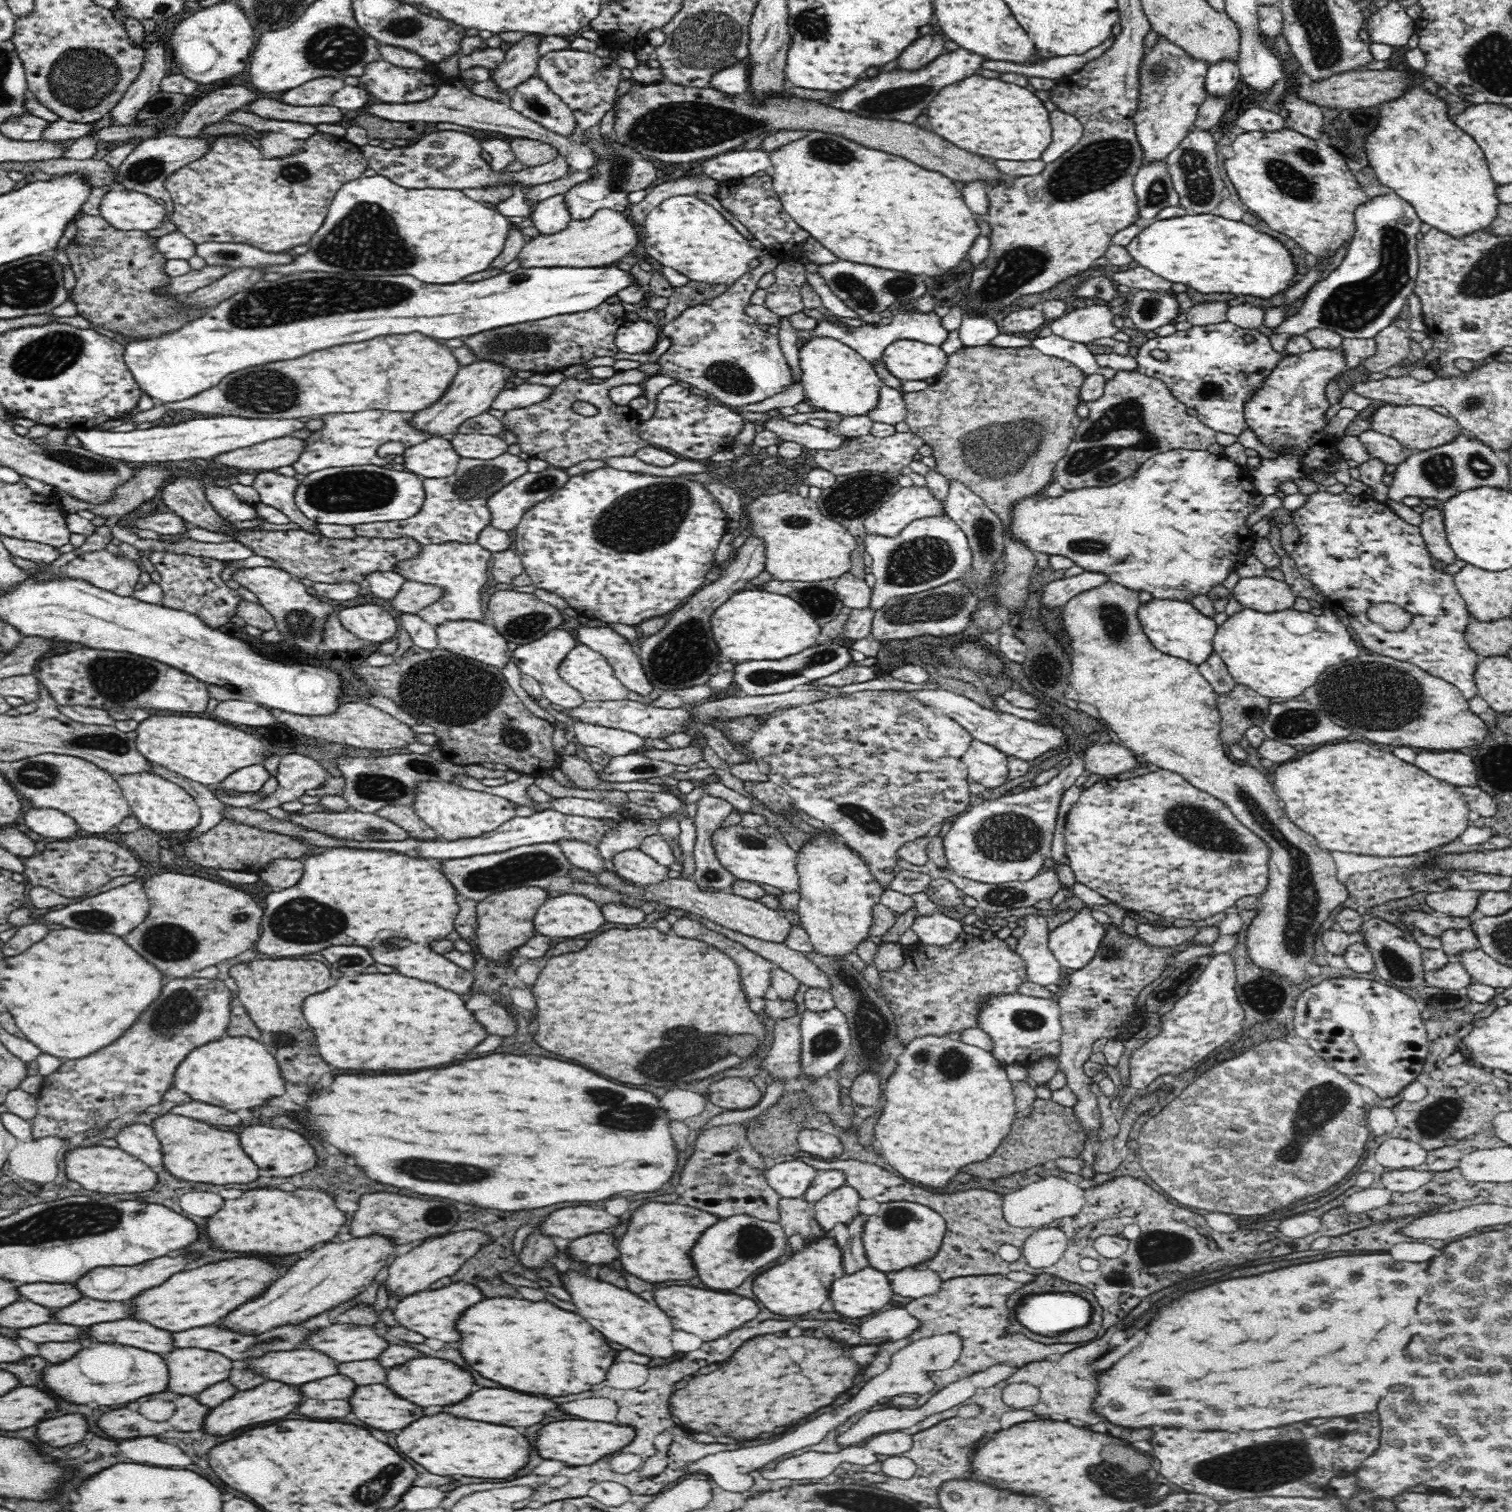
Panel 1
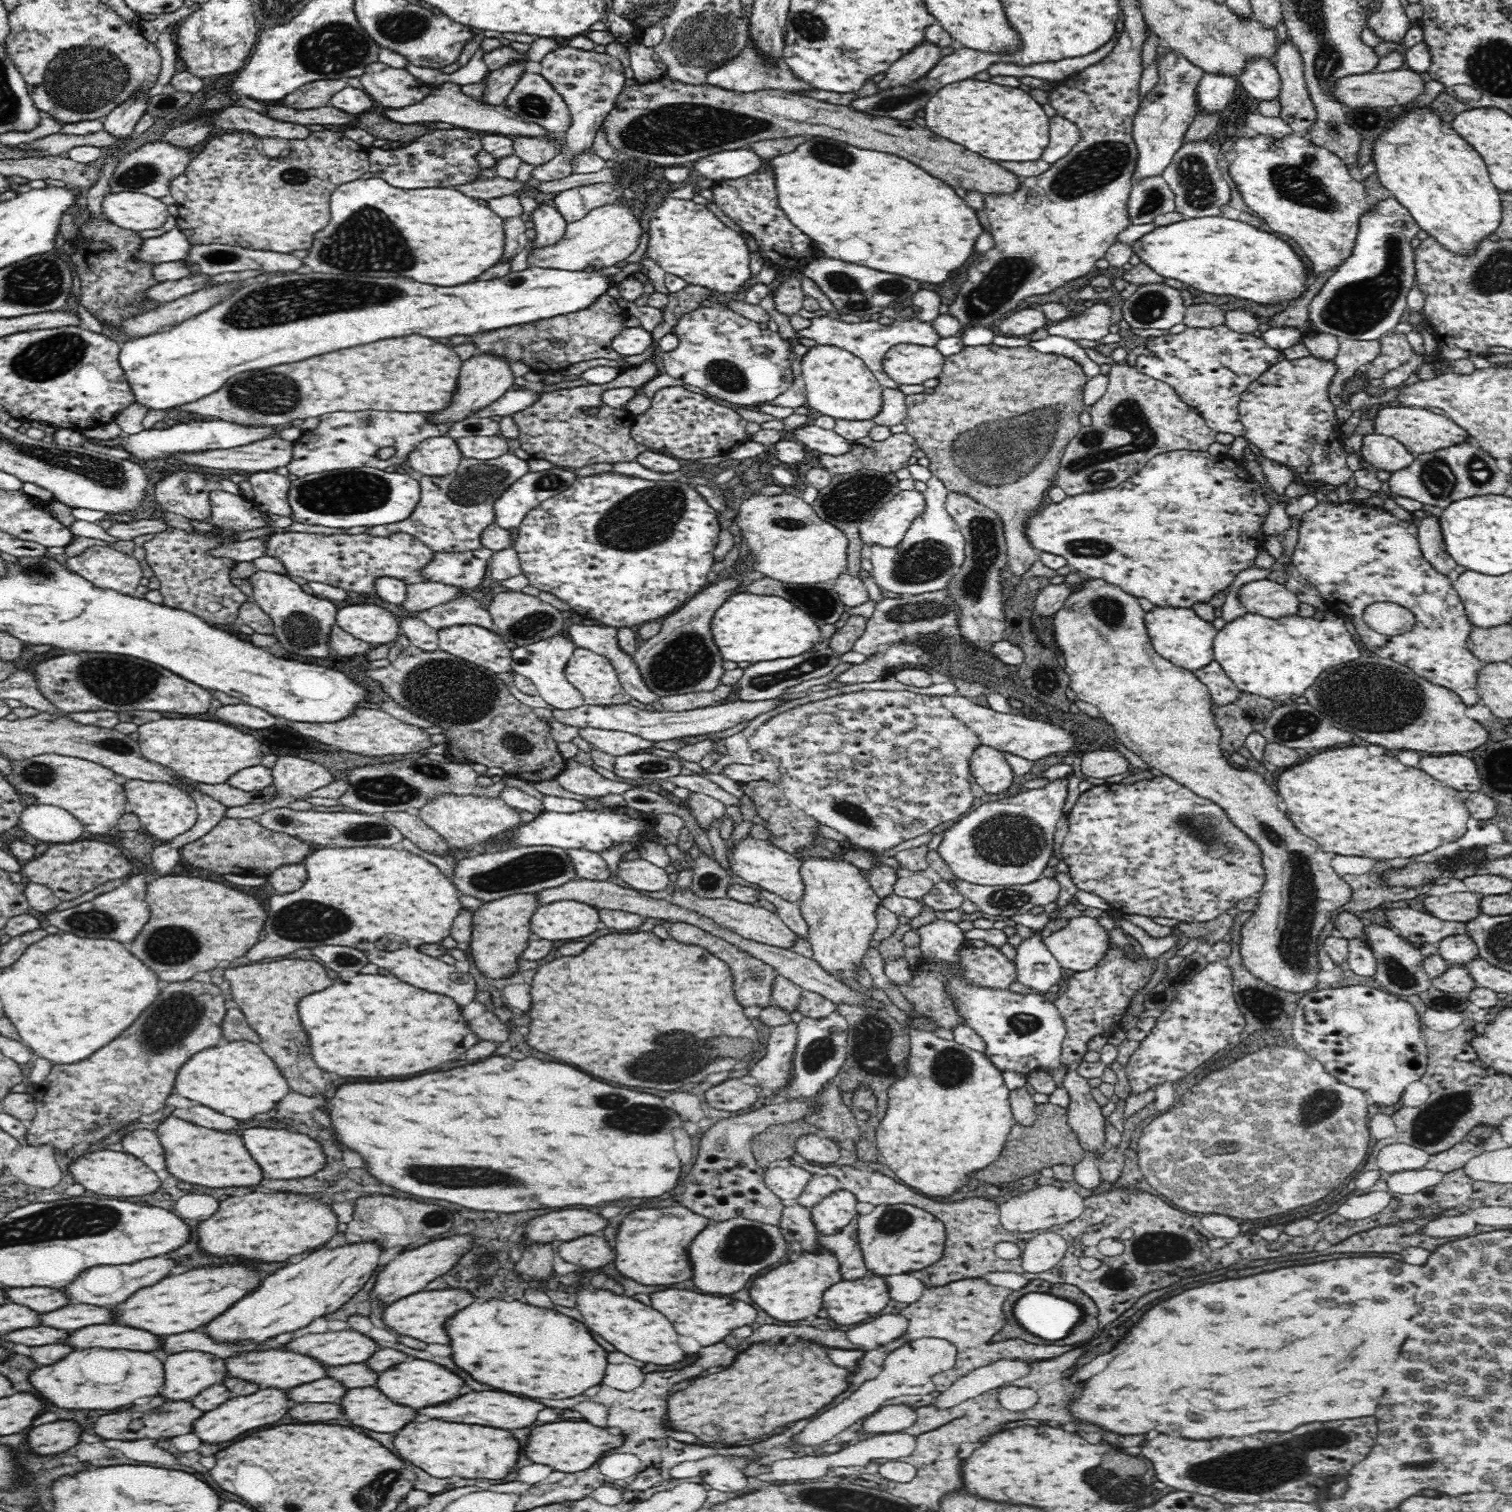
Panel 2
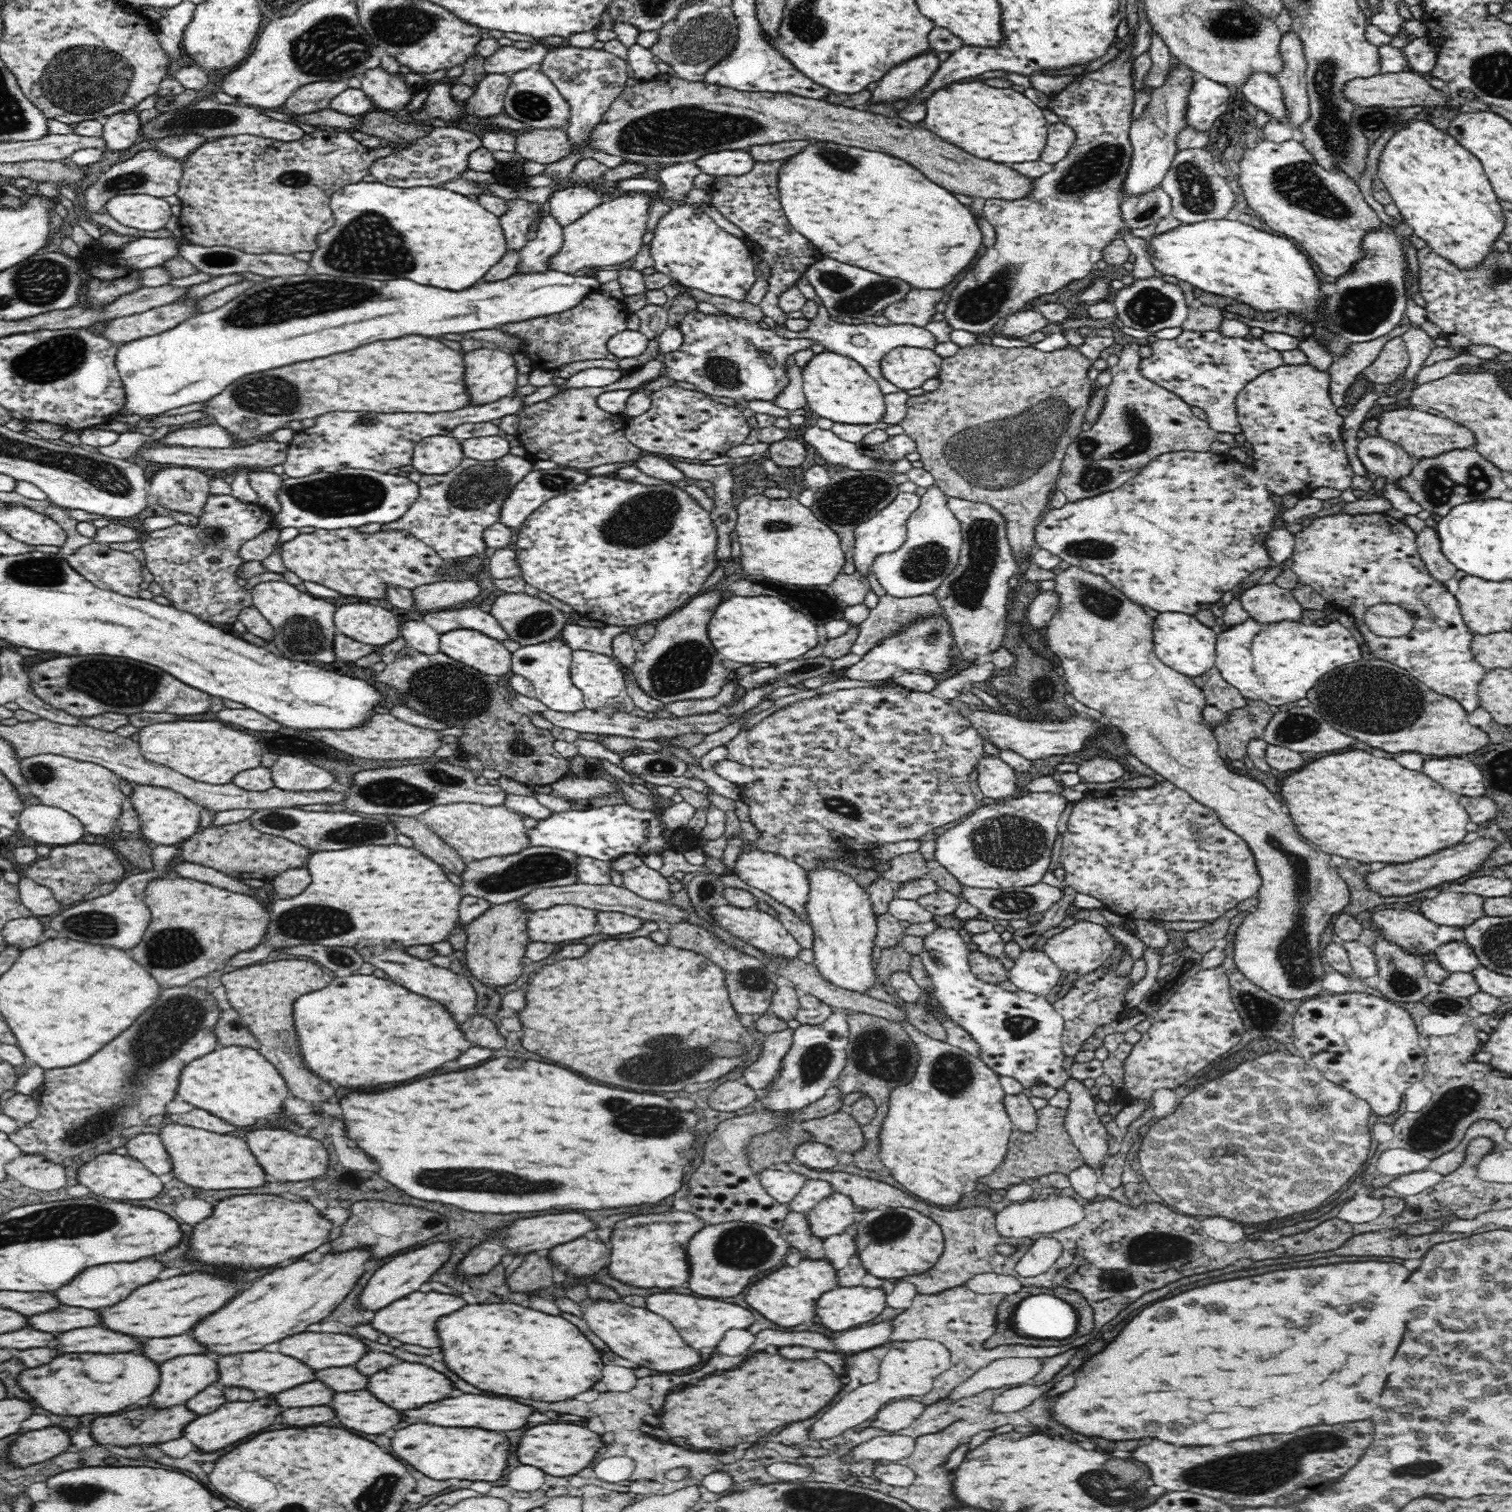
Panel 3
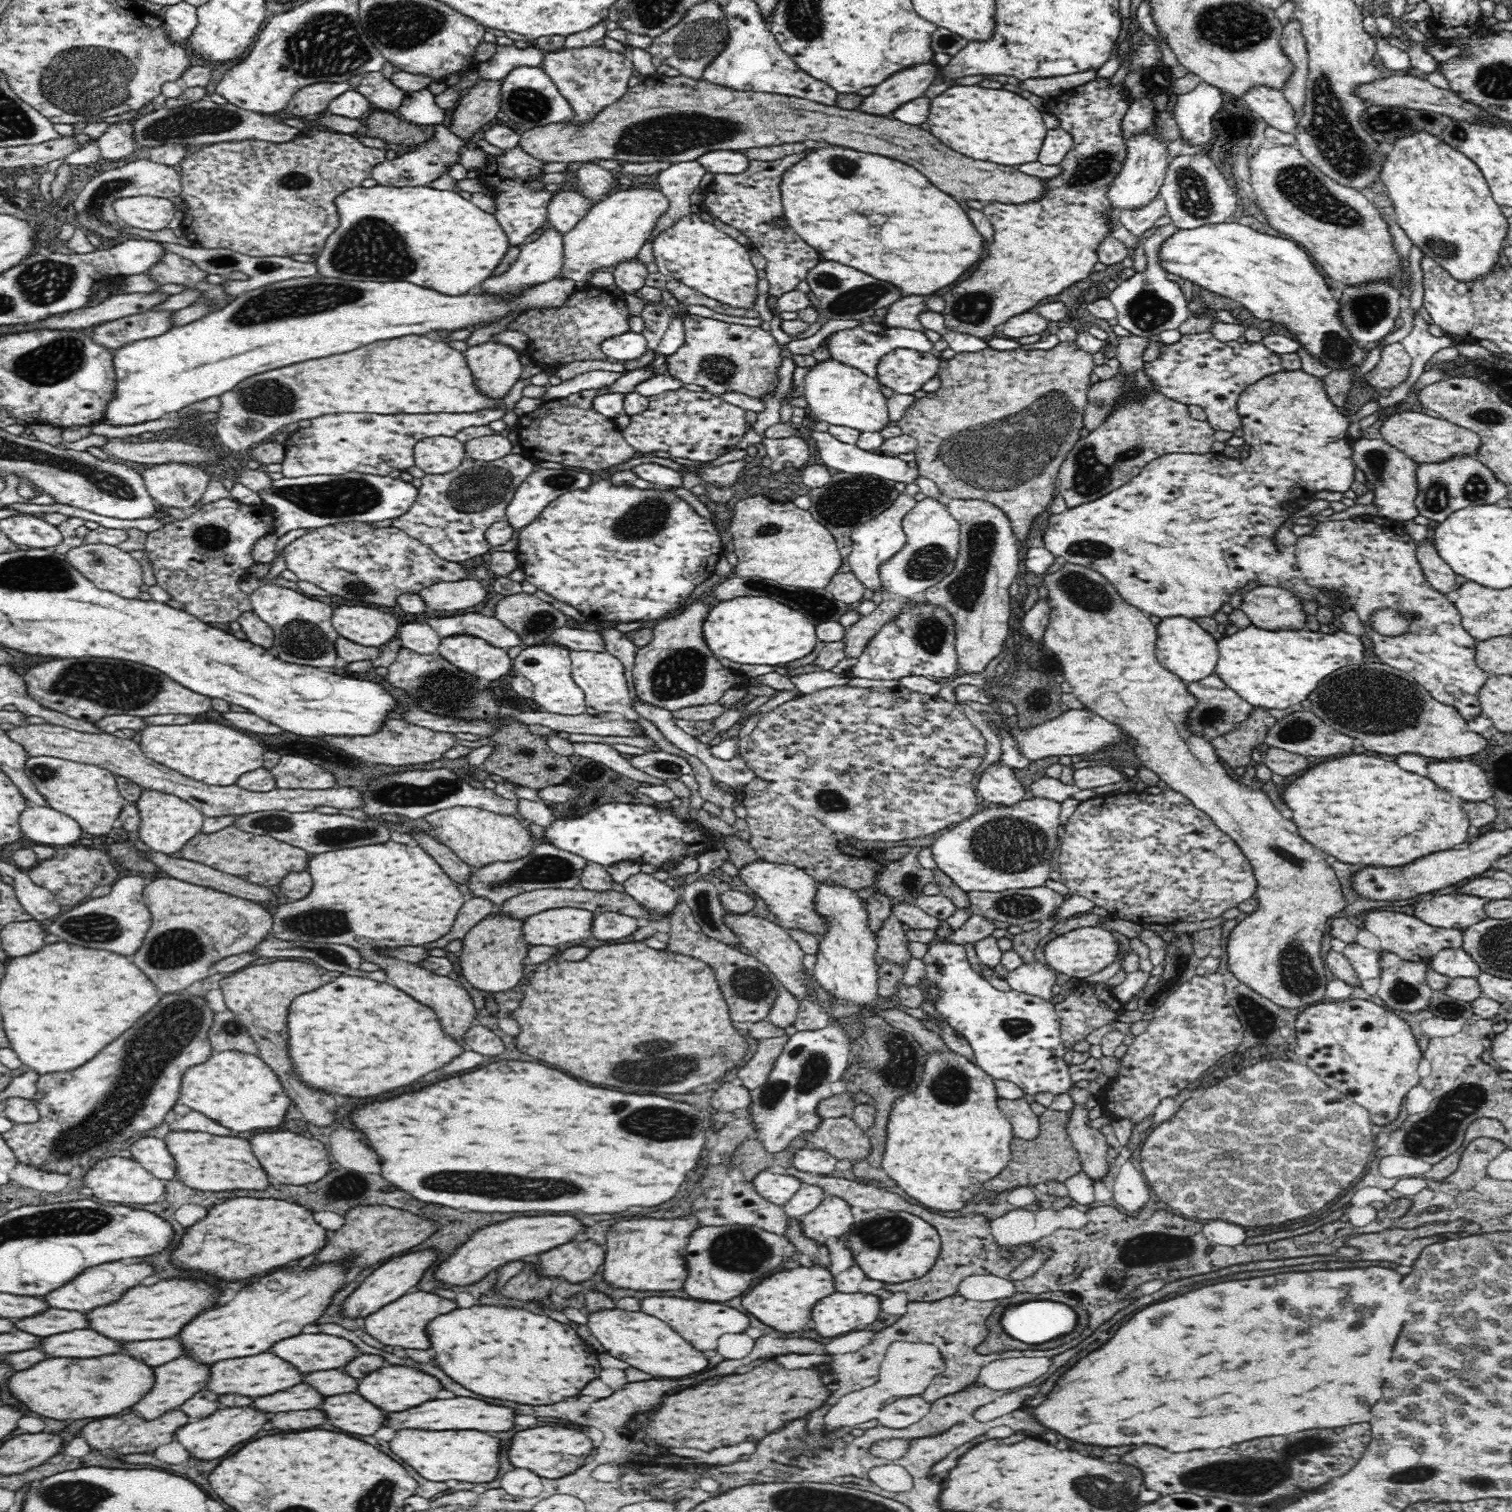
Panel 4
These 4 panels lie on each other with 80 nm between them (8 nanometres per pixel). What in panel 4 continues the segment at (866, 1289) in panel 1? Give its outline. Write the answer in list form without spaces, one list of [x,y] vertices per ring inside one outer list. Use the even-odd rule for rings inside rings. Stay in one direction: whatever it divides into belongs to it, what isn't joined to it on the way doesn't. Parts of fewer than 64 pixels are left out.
[[[833,1292],[817,1301],[812,1315],[815,1330],[824,1338],[834,1338],[854,1330],[862,1330],[872,1324],[881,1308],[878,1296],[854,1292]]]

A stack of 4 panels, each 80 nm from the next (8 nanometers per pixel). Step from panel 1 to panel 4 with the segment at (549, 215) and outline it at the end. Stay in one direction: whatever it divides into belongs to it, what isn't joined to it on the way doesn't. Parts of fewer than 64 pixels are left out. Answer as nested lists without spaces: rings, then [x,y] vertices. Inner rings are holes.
[[[546,223],[544,232],[537,240],[520,246],[520,254],[514,264],[510,266],[508,272],[504,272],[502,276],[492,276],[492,278],[484,280],[482,286],[488,286],[488,290],[498,290],[498,294],[502,290],[510,293],[521,291],[530,283],[542,283],[552,279],[554,275],[560,275],[563,258],[563,234],[556,230],[554,226],[551,226],[550,223]]]

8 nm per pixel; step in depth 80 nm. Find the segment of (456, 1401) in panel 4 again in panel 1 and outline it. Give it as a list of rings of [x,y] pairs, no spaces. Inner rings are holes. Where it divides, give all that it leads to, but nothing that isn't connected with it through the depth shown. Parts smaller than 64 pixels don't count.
[[[482,1388],[474,1394],[470,1394],[468,1400],[442,1408],[440,1414],[442,1412],[460,1414],[460,1418],[476,1418],[480,1422],[500,1422],[502,1426],[532,1426],[532,1424],[538,1424],[544,1418],[544,1414],[554,1408],[556,1408],[556,1404],[546,1398],[528,1396],[528,1394],[520,1394],[520,1392],[506,1390],[506,1388]]]

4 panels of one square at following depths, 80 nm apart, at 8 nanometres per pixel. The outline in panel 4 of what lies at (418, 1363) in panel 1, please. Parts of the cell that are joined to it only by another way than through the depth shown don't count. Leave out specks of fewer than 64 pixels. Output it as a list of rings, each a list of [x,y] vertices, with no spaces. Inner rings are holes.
[[[386,1364],[386,1366],[371,1372],[368,1376],[359,1379],[357,1388],[358,1394],[364,1394],[363,1397],[376,1402],[376,1406],[384,1406],[384,1410],[392,1410],[392,1412],[408,1410],[408,1408],[418,1406],[422,1402],[434,1400],[436,1392],[442,1390],[440,1382],[434,1376],[422,1374],[420,1370],[413,1367],[391,1364]]]

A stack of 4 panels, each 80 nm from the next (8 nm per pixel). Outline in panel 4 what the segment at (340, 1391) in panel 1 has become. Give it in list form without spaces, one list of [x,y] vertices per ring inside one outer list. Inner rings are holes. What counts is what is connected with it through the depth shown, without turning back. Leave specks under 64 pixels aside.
[[[306,1382],[286,1390],[263,1397],[256,1397],[251,1406],[260,1411],[286,1412],[286,1410],[306,1410],[318,1408],[326,1396],[320,1396],[313,1386],[306,1386]]]

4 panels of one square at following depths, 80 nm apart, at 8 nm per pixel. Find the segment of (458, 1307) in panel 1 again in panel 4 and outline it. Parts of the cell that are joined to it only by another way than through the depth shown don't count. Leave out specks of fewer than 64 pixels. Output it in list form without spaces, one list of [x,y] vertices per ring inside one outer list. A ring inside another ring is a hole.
[[[412,1290],[403,1297],[387,1304],[387,1306],[380,1308],[380,1310],[369,1314],[365,1318],[364,1328],[360,1332],[370,1334],[372,1338],[376,1338],[388,1349],[393,1346],[402,1346],[404,1349],[426,1350],[426,1348],[430,1348],[430,1342],[428,1342],[428,1336],[426,1336],[426,1324],[432,1318],[436,1318],[440,1314],[446,1314],[446,1312],[450,1312],[454,1308],[456,1308],[456,1304],[452,1300],[440,1298],[434,1292]]]

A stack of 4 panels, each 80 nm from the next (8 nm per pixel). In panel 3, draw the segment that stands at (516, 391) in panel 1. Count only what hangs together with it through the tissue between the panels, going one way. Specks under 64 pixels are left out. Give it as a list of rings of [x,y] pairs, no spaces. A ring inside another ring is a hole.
[[[504,396],[496,402],[485,405],[470,405],[452,412],[434,414],[370,414],[370,412],[332,412],[315,418],[314,426],[296,432],[296,436],[287,445],[290,446],[286,460],[282,463],[286,476],[302,478],[316,473],[335,473],[344,469],[374,470],[386,474],[392,468],[408,466],[412,462],[415,444],[436,435],[450,436],[450,432],[466,422],[491,422],[496,418],[504,418],[508,414],[518,414],[523,406],[524,396]]]

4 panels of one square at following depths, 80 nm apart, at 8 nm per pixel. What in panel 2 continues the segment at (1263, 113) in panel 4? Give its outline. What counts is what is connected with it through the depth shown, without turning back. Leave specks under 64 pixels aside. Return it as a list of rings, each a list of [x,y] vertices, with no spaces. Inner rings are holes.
[[[1250,58],[1239,76],[1248,95],[1261,102],[1276,100],[1281,92],[1281,79],[1275,63],[1265,58]]]

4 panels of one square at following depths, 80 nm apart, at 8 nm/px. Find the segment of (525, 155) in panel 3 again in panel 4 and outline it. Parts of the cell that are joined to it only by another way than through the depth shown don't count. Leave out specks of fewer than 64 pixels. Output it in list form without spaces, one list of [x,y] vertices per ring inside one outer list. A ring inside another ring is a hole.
[[[654,74],[642,78],[638,86],[628,88],[624,97],[606,106],[592,122],[584,126],[575,126],[572,120],[555,125],[536,127],[521,133],[519,148],[529,156],[548,162],[595,162],[596,160],[620,160],[620,162],[690,162],[696,161],[700,155],[718,150],[745,152],[748,148],[777,146],[794,142],[813,141],[826,145],[846,146],[854,150],[868,150],[870,154],[900,158],[900,162],[908,162],[920,170],[934,186],[940,190],[948,190],[948,194],[964,198],[969,203],[1028,203],[1043,193],[1044,179],[1024,174],[1017,167],[998,166],[994,162],[978,162],[962,156],[948,146],[944,146],[936,136],[921,129],[919,125],[908,124],[891,117],[870,115],[858,110],[842,110],[824,103],[808,101],[804,98],[790,97],[780,94],[744,92],[711,84],[706,80],[694,80],[682,77],[668,78]]]

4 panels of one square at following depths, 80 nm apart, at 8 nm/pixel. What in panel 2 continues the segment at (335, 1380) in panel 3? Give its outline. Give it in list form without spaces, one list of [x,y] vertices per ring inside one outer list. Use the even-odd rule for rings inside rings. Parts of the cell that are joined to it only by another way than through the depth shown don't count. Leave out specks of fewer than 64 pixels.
[[[345,1363],[344,1366],[328,1368],[328,1377],[335,1378],[348,1389],[375,1386],[379,1372],[370,1367],[368,1363]]]

